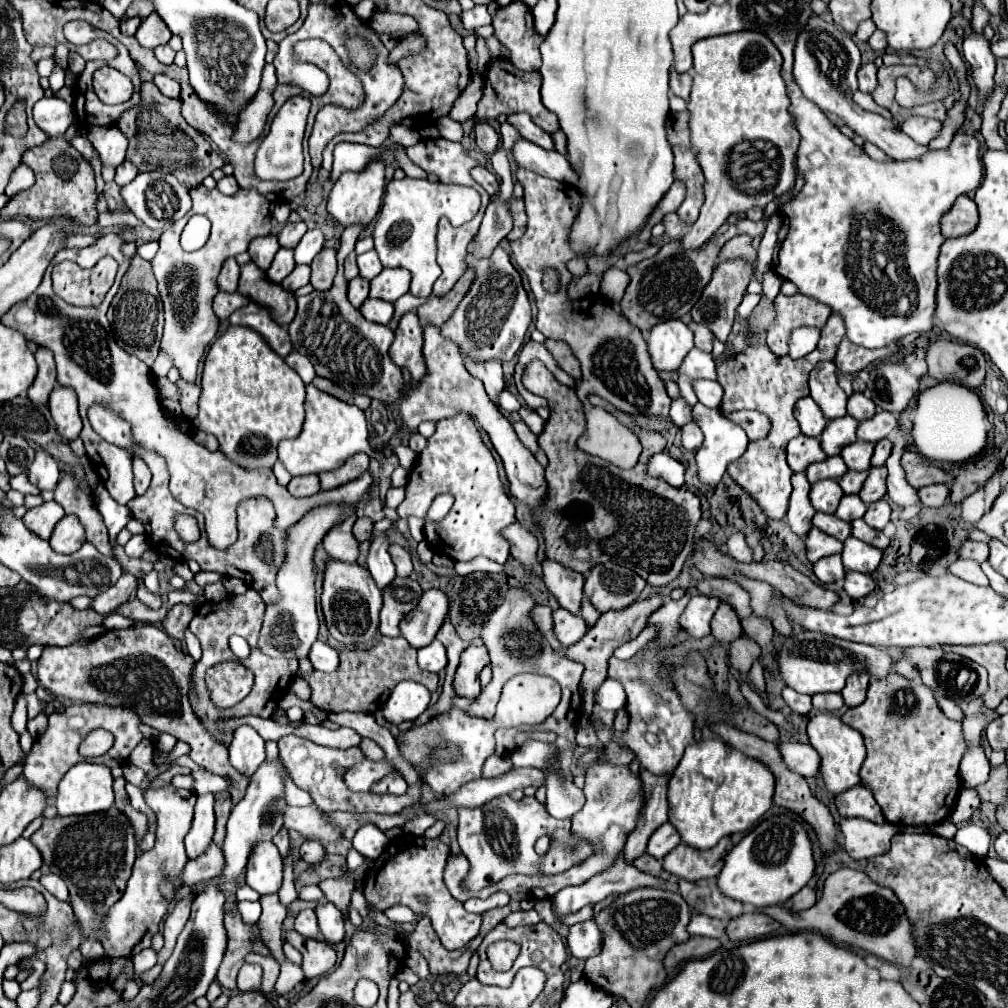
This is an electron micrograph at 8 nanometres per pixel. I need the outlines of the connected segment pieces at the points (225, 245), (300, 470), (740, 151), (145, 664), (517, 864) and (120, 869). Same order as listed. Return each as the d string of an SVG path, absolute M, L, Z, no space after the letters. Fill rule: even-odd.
M204 185L194 187L190 193L192 193L192 201L194 201L190 215L204 213L212 223L228 221L230 225L234 225L234 223L238 223L238 221L234 221L234 219L238 219L236 217L236 199L238 199L238 213L240 213L240 231L228 229L228 233L210 233L208 243L194 253L186 253L180 247L180 233L184 229L186 217L180 221L174 221L172 227L168 227L162 233L160 249L158 249L156 257L150 261L154 277L158 281L158 291L160 291L160 299L164 305L164 317L166 317L160 349L172 359L174 367L180 371L180 377L188 383L194 383L200 357L204 355L206 345L214 339L218 325L220 325L220 319L212 311L212 299L218 293L216 279L218 279L220 267L228 257L236 257L238 253L248 251L248 245L254 237L270 235L270 211L268 211L270 203L266 203L266 197L256 193L256 189L252 189L252 187L250 189L240 187L238 193L234 193L230 197L222 195L218 189L206 189Z
M308 383L306 385L306 421L304 421L302 433L294 439L280 441L278 445L278 457L284 463L284 467L290 471L290 475L310 475L310 473L332 471L344 465L344 461L358 451L370 453L368 423L366 423L364 411Z
M738 31L732 35L718 35L698 41L692 47L694 55L694 85L692 95L688 103L690 111L690 131L692 131L692 143L698 151L698 161L702 165L704 177L706 177L706 201L702 205L700 217L694 221L690 231L680 239L682 249L698 249L710 237L720 229L722 223L726 223L728 215L738 211L748 211L750 207L766 207L776 197L784 195L796 179L792 159L798 151L800 133L796 129L796 119L792 119L790 113L790 99L786 93L786 83L780 75L782 69L782 55L778 47L764 35L756 31ZM736 159L764 159L764 187L760 191L754 191L754 195L740 191L732 177L732 163L738 163Z
M144 623L124 631L106 631L88 643L68 647L46 647L38 659L38 681L44 689L78 703L106 703L134 709L142 723L170 733L188 743L190 759L204 769L230 779L230 795L236 805L244 797L248 777L238 773L229 761L228 749L206 731L188 703L188 679L194 661L176 649L172 637L162 629Z
M500 795L486 805L468 809L458 807L460 825L458 825L458 843L470 861L470 871L466 877L466 885L472 891L480 891L486 885L500 881L512 873L562 873L570 869L574 863L580 863L588 855L592 855L592 847L574 839L570 835L570 821L554 819L536 797L524 797L522 801L514 801L510 795ZM547 835L552 839L552 849L540 857L536 855L535 843L540 837Z
M116 807L88 817L54 817L46 819L30 841L40 849L42 859L52 873L68 877L70 905L84 935L90 937L92 925L96 925L96 921L124 895L126 881L130 879L138 849L128 817Z

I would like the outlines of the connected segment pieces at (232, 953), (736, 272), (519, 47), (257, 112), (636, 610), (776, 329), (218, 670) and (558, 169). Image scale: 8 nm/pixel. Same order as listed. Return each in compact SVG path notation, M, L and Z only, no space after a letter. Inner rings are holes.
M234 909L232 913L228 913L224 917L224 927L228 931L228 949L226 949L226 955L218 969L216 979L224 989L236 991L236 975L238 975L240 967L246 963L246 955L258 953L264 957L272 957L272 953L260 939L258 927L246 925L242 921L242 915L238 913L238 909Z
M728 259L724 263L718 263L708 287L704 287L700 299L692 307L692 319L696 323L700 323L700 325L706 325L722 343L726 343L726 339L728 339L728 335L732 331L736 307L740 305L748 283L752 279L756 279L754 265L756 265L756 261L744 261L744 259Z
M510 1L506 7L498 7L492 17L492 27L498 41L510 51L510 61L516 69L540 69L542 59L538 47L544 37L536 33L532 13L522 1Z
M266 65L264 73L262 73L260 91L256 93L252 103L246 107L246 111L242 111L240 125L234 133L236 141L248 143L248 141L254 141L256 137L260 137L264 123L266 123L266 117L272 109L272 89L274 89L274 85L276 85L274 65Z
M658 593L658 595L652 595L648 599L642 599L642 601L634 601L632 605L624 607L624 609L616 609L616 611L608 611L608 613L602 613L600 619L596 621L596 625L578 641L574 643L572 647L566 649L566 657L570 659L576 659L580 661L586 669L584 669L584 675L582 675L582 683L580 683L580 691L582 691L582 707L586 713L592 711L592 693L594 693L594 687L600 685L600 681L604 681L606 677L606 671L608 671L608 657L614 653L616 647L624 645L626 641L632 641L638 637L638 633L646 627L648 623L648 617L664 603L664 595Z
M778 295L774 303L776 303L776 317L766 333L766 343L774 355L788 353L788 337L794 327L810 325L820 329L826 325L832 313L826 309L826 305L820 305L818 301L800 295L792 295L792 297Z
M224 661L208 669L206 683L214 705L224 709L240 703L250 693L254 675L240 661Z
M518 139L518 143L512 149L512 155L520 167L530 169L542 177L564 181L564 183L576 181L576 173L572 173L572 167L568 165L566 157L554 149L544 151L526 139Z

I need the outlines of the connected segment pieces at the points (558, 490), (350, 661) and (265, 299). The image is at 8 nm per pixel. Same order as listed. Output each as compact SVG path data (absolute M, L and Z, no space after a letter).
M532 361L526 367L522 382L530 392L546 397L547 401L550 401L550 419L546 421L544 431L538 437L538 445L542 451L546 451L546 457L550 461L546 467L548 497L544 501L544 507L538 509L538 525L540 525L540 531L546 541L546 557L560 561L562 565L568 565L568 567L580 571L582 575L586 575L598 563L612 561L612 563L624 563L628 569L640 573L640 577L644 577L646 583L656 585L656 587L674 581L680 575L682 565L686 563L686 559L690 557L690 553L696 547L696 527L702 519L702 511L700 511L700 499L692 491L688 491L684 487L676 489L676 487L668 485L664 479L650 477L646 473L650 457L654 453L664 451L666 439L658 431L640 429L630 415L616 409L598 395L590 395L588 398L592 405L603 407L614 415L623 425L638 435L638 439L644 447L640 461L634 469L630 469L630 471L618 469L618 467L610 465L608 461L594 459L592 455L578 449L576 441L584 435L586 419L584 419L582 403L578 401L574 389L560 385L540 361Z
M382 637L372 649L344 649L338 653L340 655L340 665L332 673L322 673L322 671L310 671L304 675L304 681L310 685L312 695L310 701L322 709L322 711L362 711L362 713L376 713L378 707L382 707L392 689L404 681L412 679L422 685L426 685L430 691L438 689L438 675L424 671L416 663L416 649L404 641L404 637Z
M256 263L242 265L238 293L244 293L258 305L270 309L274 321L280 325L288 325L296 317L296 297L292 291L284 291L280 283L274 283L266 277L266 273Z

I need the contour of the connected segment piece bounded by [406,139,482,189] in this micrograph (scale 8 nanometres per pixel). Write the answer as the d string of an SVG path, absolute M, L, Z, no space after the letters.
M426 139L426 141L420 141L412 147L408 147L406 153L418 167L422 167L426 173L434 173L442 183L458 183L458 185L468 185L468 187L474 187L474 189L482 189L470 177L472 167L478 167L482 163L478 163L474 157L470 157L462 143L452 143L452 141L446 141L446 139Z

